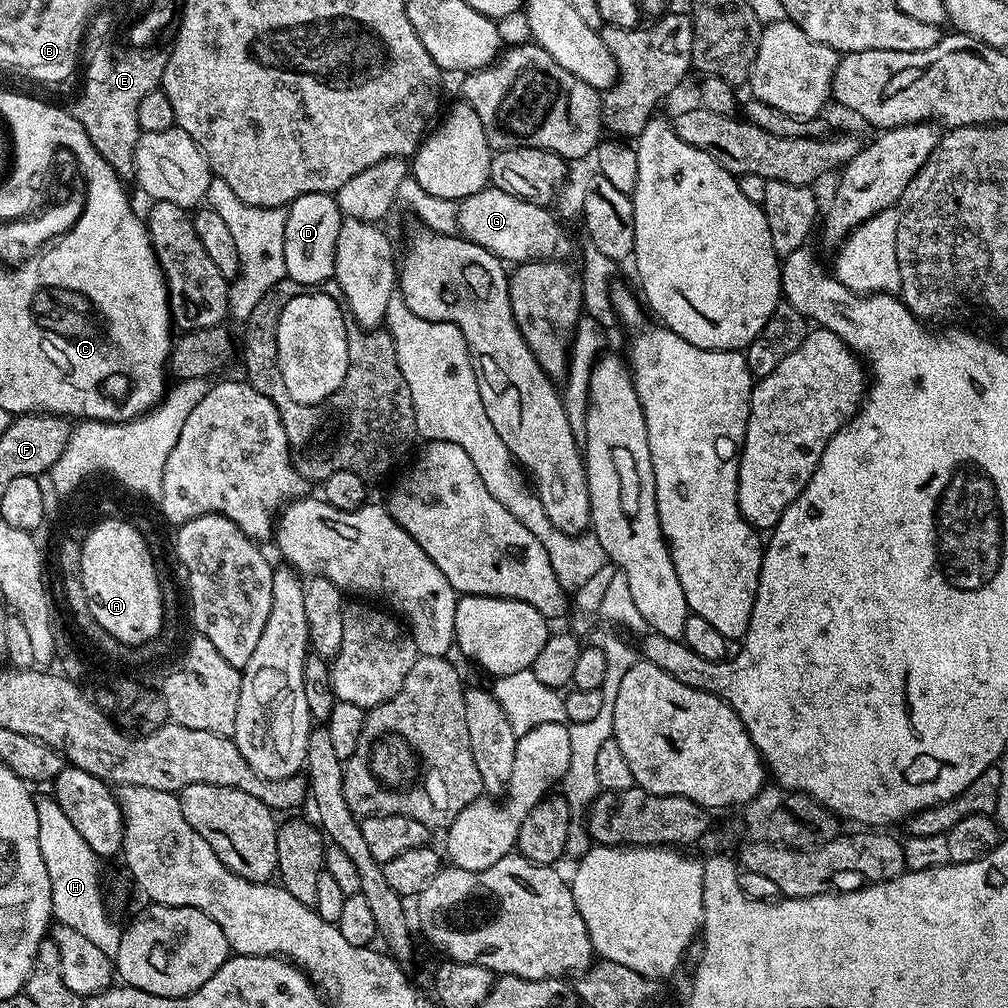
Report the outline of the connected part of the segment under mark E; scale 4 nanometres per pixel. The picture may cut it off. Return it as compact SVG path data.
M148 12L140 20L136 36L148 44L116 44L107 42L87 61L88 73L84 76L84 93L74 107L76 121L86 130L86 138L110 162L112 169L121 178L135 173L134 150L138 146L141 131L138 126L138 106L146 94L161 87L169 49L160 44L152 44L164 36L164 20Z

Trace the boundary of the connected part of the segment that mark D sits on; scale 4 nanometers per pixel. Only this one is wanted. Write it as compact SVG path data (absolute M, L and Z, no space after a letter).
M327 192L302 194L287 205L286 211L288 217L284 227L284 253L287 277L302 284L314 284L333 279L334 250L342 219L335 195Z

